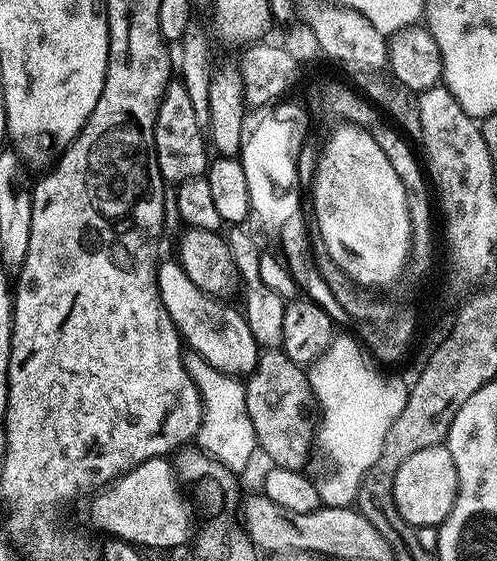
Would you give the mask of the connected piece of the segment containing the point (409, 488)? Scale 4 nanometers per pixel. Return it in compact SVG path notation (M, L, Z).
M445 445L419 449L419 453L411 453L411 457L407 457L407 461L403 461L403 465L397 470L393 486L395 505L401 516L414 529L437 527L444 523L451 513L453 502L457 499L457 489L455 461Z

